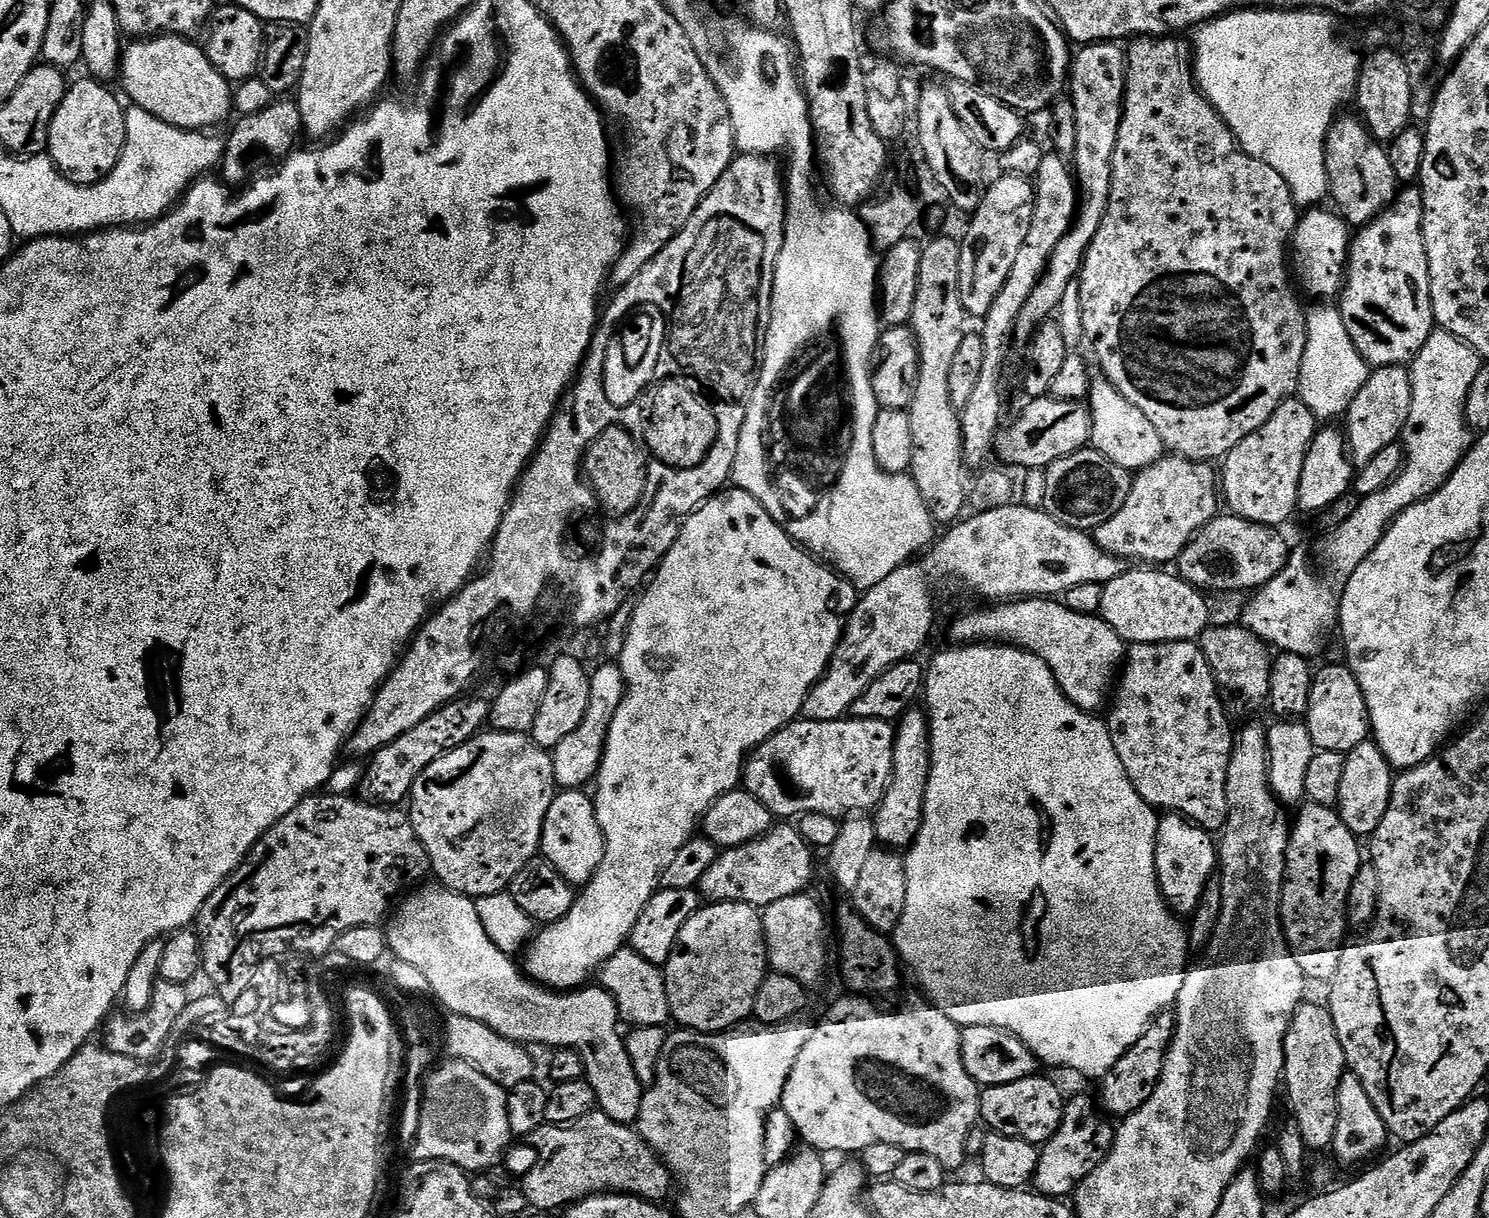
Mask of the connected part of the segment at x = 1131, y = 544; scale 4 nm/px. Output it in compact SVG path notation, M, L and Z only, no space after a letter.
M1165 455L1157 464L1144 468L1132 482L1132 493L1110 522L1094 529L1102 550L1125 562L1141 560L1144 566L1168 566L1180 556L1201 532L1221 515L1222 480L1211 463L1187 460L1185 456Z

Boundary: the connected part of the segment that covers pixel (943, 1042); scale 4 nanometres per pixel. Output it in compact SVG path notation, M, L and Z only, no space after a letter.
M848 998L840 1000L832 1008L832 1013L812 1028L806 1046L802 1046L802 1054L798 1054L798 1062L794 1062L794 1070L790 1070L790 1078L786 1078L786 1090L780 1099L780 1107L786 1110L790 1122L794 1122L794 1130L801 1141L804 1140L809 1149L821 1154L828 1152L855 1152L861 1154L868 1147L885 1143L889 1146L900 1147L904 1152L921 1152L930 1154L942 1162L946 1170L960 1168L966 1163L964 1151L972 1128L977 1127L980 1120L981 1087L966 1074L966 1066L962 1064L962 1030L951 1020L945 1012L938 1010L931 1003L912 1004L901 1012L879 1012L873 1001L868 998Z

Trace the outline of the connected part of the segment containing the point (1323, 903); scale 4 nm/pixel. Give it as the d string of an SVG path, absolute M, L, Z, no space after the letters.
M1305 803L1297 816L1294 816L1294 851L1288 858L1288 870L1284 881L1284 895L1280 901L1280 915L1284 922L1284 934L1288 937L1288 946L1292 957L1302 966L1309 981L1331 981L1335 976L1342 949L1345 947L1344 935L1349 935L1348 899L1354 878L1359 876L1362 867L1360 861L1361 841L1345 826L1336 808Z

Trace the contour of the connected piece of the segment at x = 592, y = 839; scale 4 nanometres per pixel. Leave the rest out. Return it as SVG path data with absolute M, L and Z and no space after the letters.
M584 790L561 791L550 808L540 839L543 859L573 886L586 886L596 877L608 849L604 831L596 817L593 797L586 793Z

